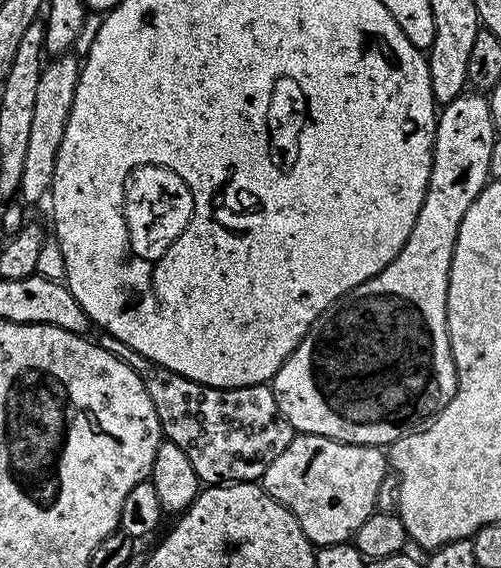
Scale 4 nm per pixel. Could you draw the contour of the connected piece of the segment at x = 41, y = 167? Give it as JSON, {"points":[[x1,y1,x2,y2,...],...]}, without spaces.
{"points":[[65,52,53,57,40,71,38,80,38,97,34,99,33,123,30,124,29,147,26,148,25,167,22,174,19,197,25,202,40,200,49,193,51,189,53,174,56,171,56,160,58,148,61,147,62,136,65,135,66,124,70,114,70,108,74,104,74,92,78,88,80,79,81,59,75,58,75,53]]}

